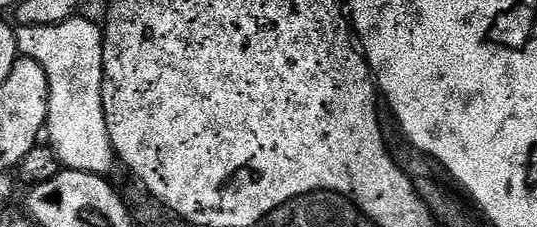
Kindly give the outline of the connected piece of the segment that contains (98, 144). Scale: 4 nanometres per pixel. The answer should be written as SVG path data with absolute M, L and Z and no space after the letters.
M74 16L53 26L22 26L17 30L17 48L43 72L49 81L49 120L47 142L57 154L60 165L70 170L104 176L111 175L115 155L107 120L105 119L105 36L100 25L81 16Z

